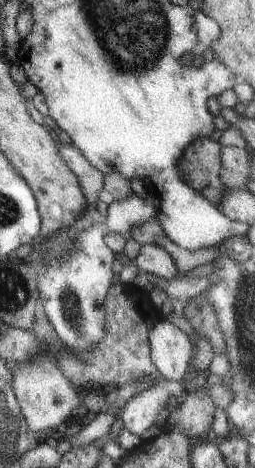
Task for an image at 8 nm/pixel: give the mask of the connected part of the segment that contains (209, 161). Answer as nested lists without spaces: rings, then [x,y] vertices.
[[[195,138],[183,148],[177,169],[195,191],[202,190],[219,175],[219,149],[222,145],[209,138]]]

